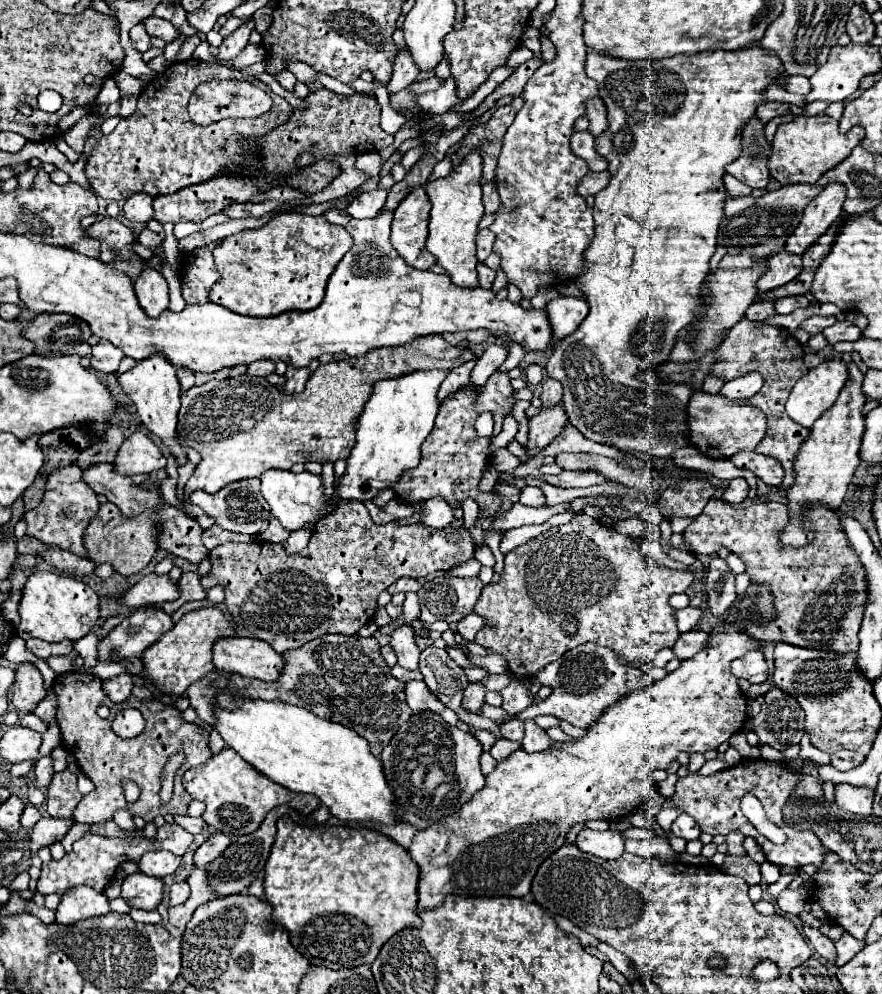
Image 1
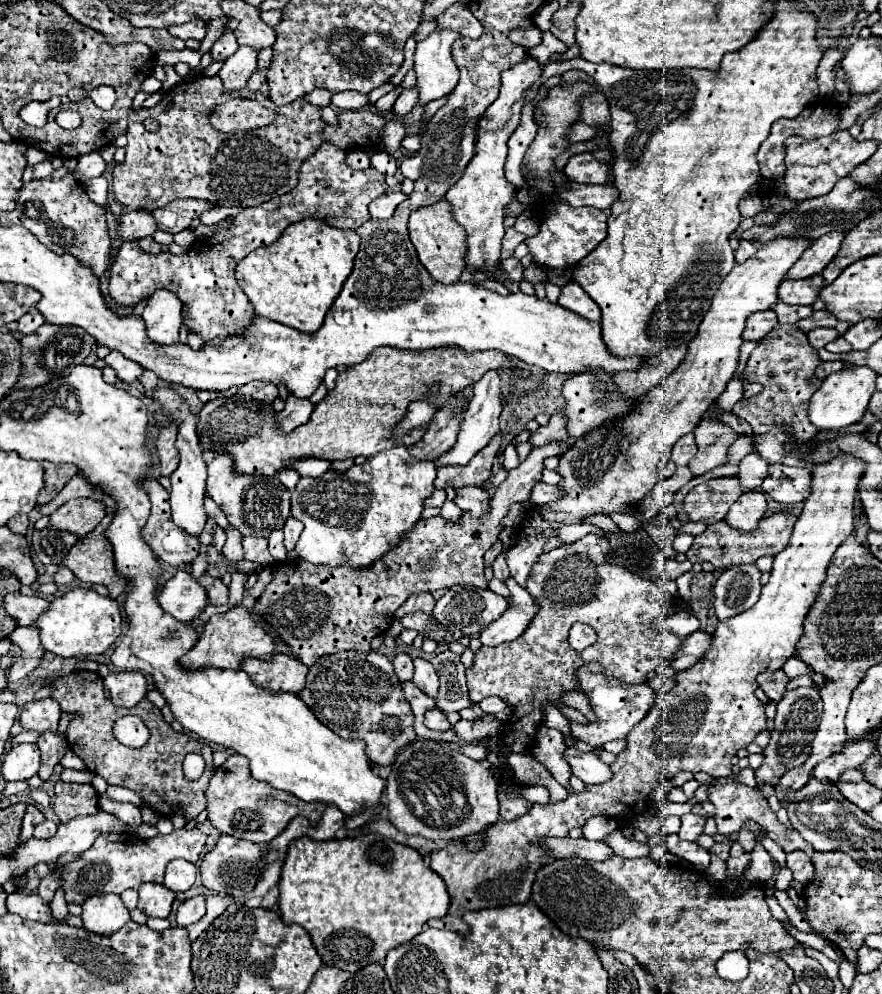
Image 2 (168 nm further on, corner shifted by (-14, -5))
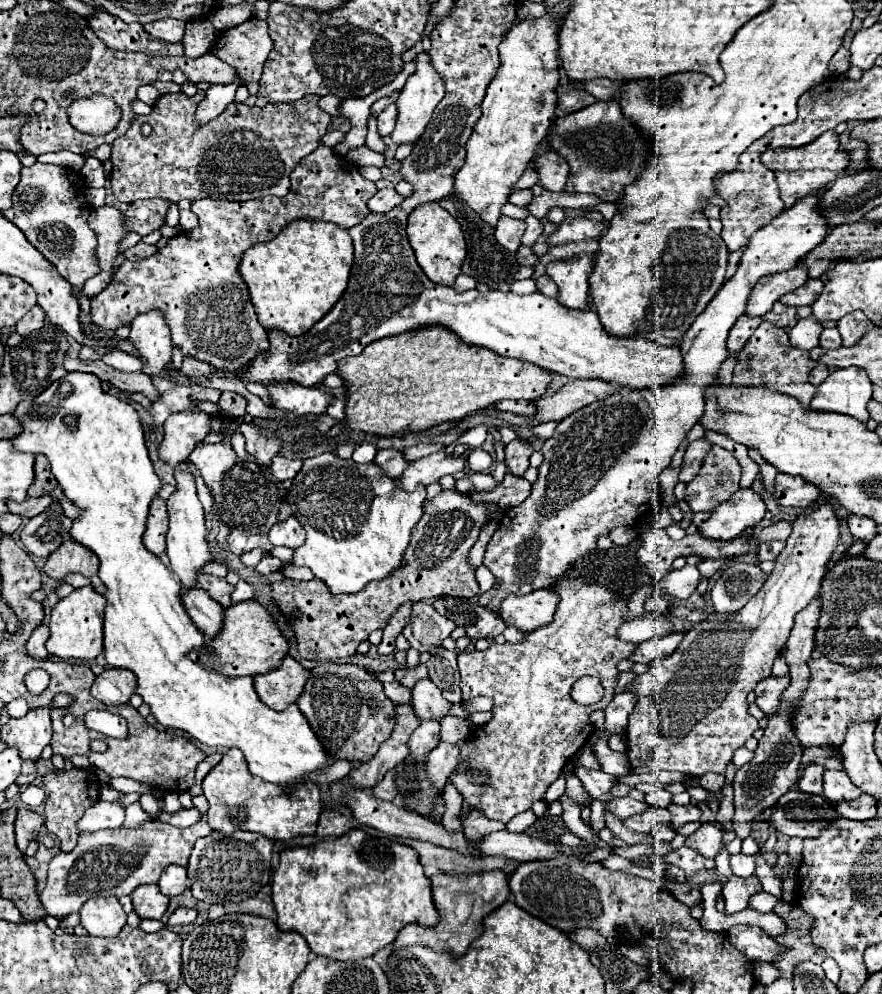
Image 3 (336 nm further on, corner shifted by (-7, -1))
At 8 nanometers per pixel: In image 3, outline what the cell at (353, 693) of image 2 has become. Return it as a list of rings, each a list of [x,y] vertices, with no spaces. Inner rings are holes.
[[[317,664],[311,670],[305,692],[299,696],[297,706],[301,714],[307,718],[315,736],[321,740],[325,752],[329,752],[333,760],[371,760],[381,742],[385,742],[395,728],[395,704],[385,696],[381,682],[375,680],[373,672],[367,672],[365,668],[353,664]]]

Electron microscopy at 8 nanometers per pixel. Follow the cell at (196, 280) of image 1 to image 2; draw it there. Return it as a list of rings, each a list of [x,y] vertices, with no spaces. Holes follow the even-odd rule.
[[[324,142],[318,152],[308,156],[308,160],[304,160],[300,166],[298,186],[292,192],[280,196],[278,200],[244,208],[238,216],[234,216],[234,226],[218,228],[210,238],[196,240],[184,256],[174,256],[170,252],[146,254],[136,242],[124,242],[110,270],[110,294],[118,304],[134,306],[140,302],[140,298],[150,296],[154,290],[166,288],[176,292],[176,296],[184,302],[184,324],[188,330],[198,332],[204,342],[238,334],[254,316],[248,296],[232,278],[238,260],[242,260],[254,248],[270,246],[280,238],[288,224],[304,218],[318,218],[336,228],[356,230],[370,220],[368,204],[386,190],[388,186],[384,182],[384,174],[374,168],[362,172],[348,168],[344,164],[344,152]]]

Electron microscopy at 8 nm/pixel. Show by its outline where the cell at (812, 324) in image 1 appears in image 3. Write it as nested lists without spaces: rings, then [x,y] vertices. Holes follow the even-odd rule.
[[[809,316],[809,318],[797,320],[797,324],[789,330],[789,340],[791,340],[793,348],[811,350],[811,348],[819,346],[821,332],[823,332],[823,326],[817,324],[817,320],[813,320],[813,316]]]

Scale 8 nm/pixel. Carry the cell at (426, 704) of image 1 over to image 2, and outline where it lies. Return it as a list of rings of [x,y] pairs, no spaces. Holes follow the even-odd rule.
[[[430,708],[426,714],[424,714],[424,726],[430,728],[430,730],[448,730],[450,728],[450,722],[446,718],[446,714],[438,708]]]

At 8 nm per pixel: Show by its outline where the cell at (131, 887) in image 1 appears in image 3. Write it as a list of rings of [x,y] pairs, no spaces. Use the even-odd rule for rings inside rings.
[[[155,884],[139,886],[131,894],[131,898],[133,898],[133,906],[135,906],[135,912],[139,918],[161,920],[169,906],[169,898],[165,894],[161,894],[161,890]]]

